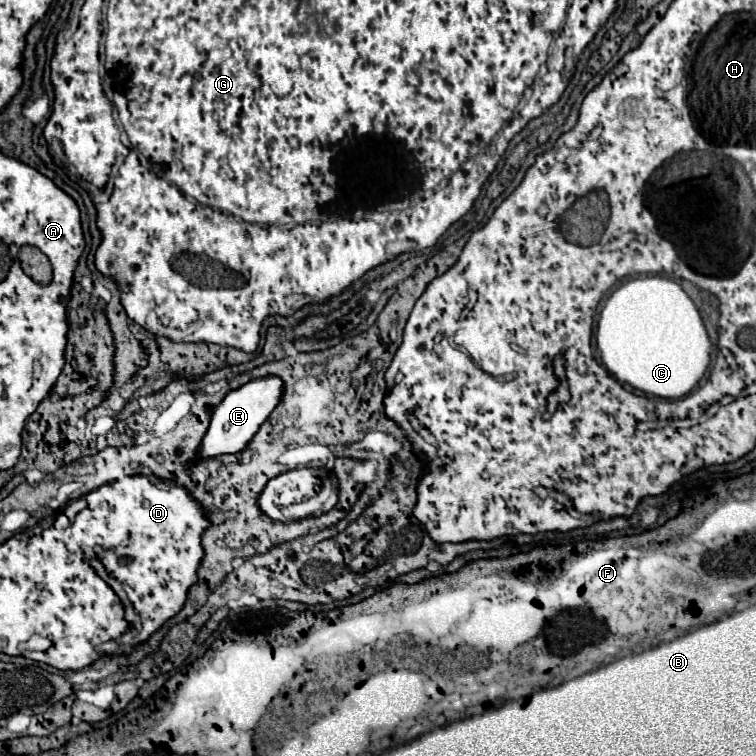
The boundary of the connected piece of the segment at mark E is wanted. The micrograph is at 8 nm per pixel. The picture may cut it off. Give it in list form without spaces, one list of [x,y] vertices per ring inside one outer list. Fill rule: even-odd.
[[[262,376],[260,380],[250,380],[248,384],[242,384],[236,390],[226,392],[224,400],[214,408],[210,428],[202,440],[198,456],[218,456],[224,452],[240,452],[248,440],[256,434],[260,424],[270,416],[270,412],[276,408],[276,404],[284,396],[284,380],[280,376]]]

